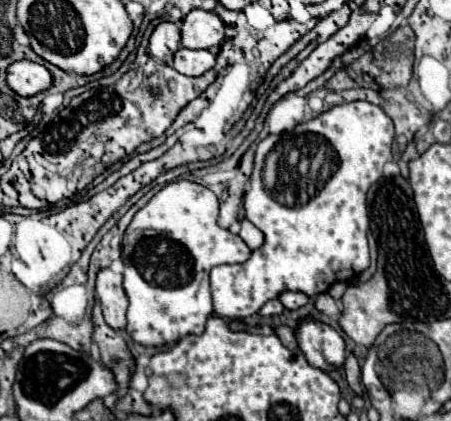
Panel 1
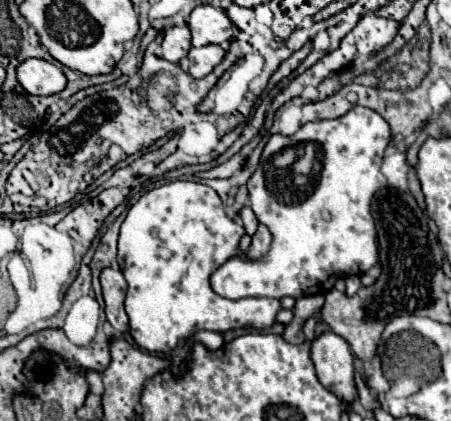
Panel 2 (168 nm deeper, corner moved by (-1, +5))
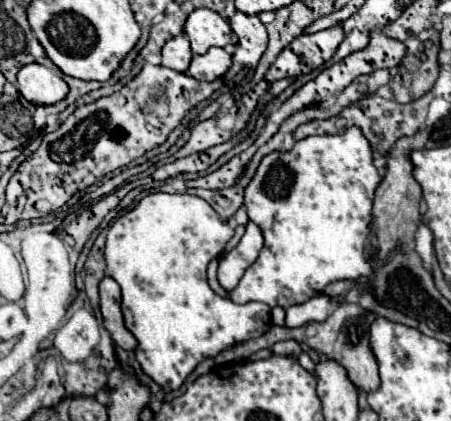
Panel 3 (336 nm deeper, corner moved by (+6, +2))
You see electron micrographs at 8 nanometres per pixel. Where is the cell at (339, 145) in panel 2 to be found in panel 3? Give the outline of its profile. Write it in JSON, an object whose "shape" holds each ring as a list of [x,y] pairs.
{"shape":[[[359,127],[339,135],[307,137],[289,153],[275,151],[263,157],[245,189],[245,207],[249,219],[261,229],[265,245],[231,291],[231,301],[261,301],[285,309],[317,297],[333,281],[369,277],[365,243],[379,181],[369,141]]]}

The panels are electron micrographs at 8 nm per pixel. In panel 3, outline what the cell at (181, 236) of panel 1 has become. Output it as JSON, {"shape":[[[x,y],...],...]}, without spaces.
{"shape":[[[151,193],[139,201],[139,205],[119,217],[107,233],[105,243],[105,273],[113,277],[123,291],[123,317],[125,327],[139,341],[135,357],[145,375],[149,375],[165,393],[175,391],[193,373],[197,363],[217,357],[221,351],[245,343],[249,339],[261,337],[271,327],[271,307],[265,303],[245,303],[237,305],[231,299],[219,297],[207,285],[207,265],[219,255],[227,241],[233,237],[233,229],[227,221],[219,219],[215,209],[193,195],[169,195]]]}

